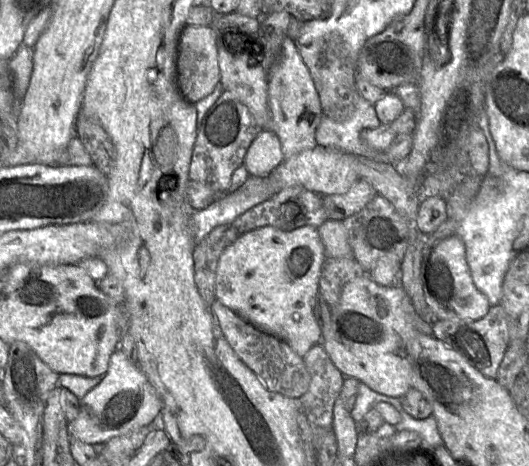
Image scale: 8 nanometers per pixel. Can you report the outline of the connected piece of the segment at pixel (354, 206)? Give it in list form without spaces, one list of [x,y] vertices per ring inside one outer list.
[[[364,179],[357,180],[345,194],[332,194],[322,197],[328,219],[344,220],[361,211],[377,192]]]

